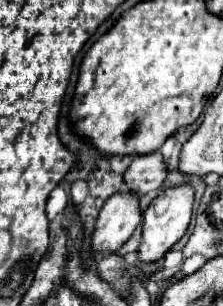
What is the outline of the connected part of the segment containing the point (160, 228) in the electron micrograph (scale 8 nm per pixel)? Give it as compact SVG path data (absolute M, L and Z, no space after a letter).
M180 185L180 187L168 187L162 195L158 195L148 205L142 219L142 227L144 227L142 243L138 247L138 257L142 263L160 261L166 255L166 251L170 251L172 245L186 233L192 217L192 203L194 203L194 189L190 185Z

